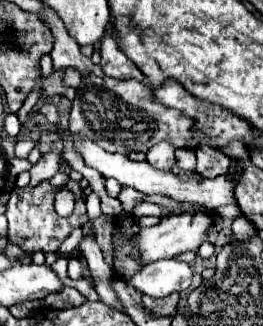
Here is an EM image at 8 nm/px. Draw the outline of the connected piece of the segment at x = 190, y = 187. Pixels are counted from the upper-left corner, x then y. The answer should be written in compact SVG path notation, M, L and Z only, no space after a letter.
M54 124L52 128L56 128L56 134L66 140L70 138L72 144L74 144L74 150L82 154L84 162L98 170L104 178L116 178L122 186L130 186L138 192L142 192L145 195L161 194L166 195L179 202L187 202L190 206L206 206L210 210L214 210L216 206L222 206L222 204L234 204L234 178L230 176L218 176L218 178L212 178L212 180L198 180L195 176L181 176L174 175L172 172L162 172L162 170L156 170L152 168L148 162L136 162L136 160L130 160L128 156L124 154L110 154L106 150L102 150L100 146L96 146L96 142L92 142L90 138L84 138L82 134L72 134L70 130L64 130L60 128L58 124Z

